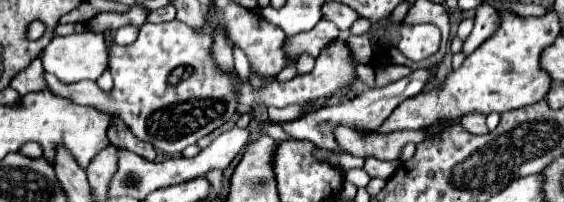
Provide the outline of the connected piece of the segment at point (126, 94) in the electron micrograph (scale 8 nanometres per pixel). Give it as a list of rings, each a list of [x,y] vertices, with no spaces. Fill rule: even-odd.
[[[177,19],[159,25],[145,23],[133,45],[111,47],[113,89],[109,93],[99,89],[95,81],[65,85],[49,73],[45,73],[45,81],[51,93],[79,105],[97,107],[99,111],[121,119],[135,137],[151,143],[157,151],[179,155],[185,147],[197,143],[201,137],[227,123],[239,105],[239,95],[231,79],[217,71],[213,59],[209,57],[209,47],[209,35],[199,35]]]

